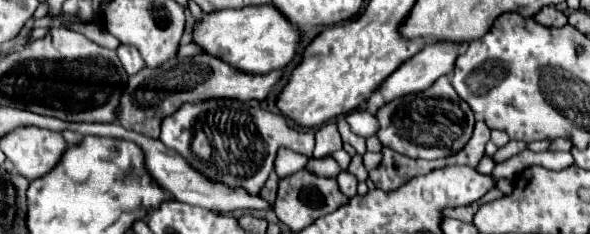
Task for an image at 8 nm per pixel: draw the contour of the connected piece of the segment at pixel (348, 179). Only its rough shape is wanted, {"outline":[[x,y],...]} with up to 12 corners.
{"outline":[[343,170],[337,176],[339,188],[347,198],[357,194],[357,178]]}

